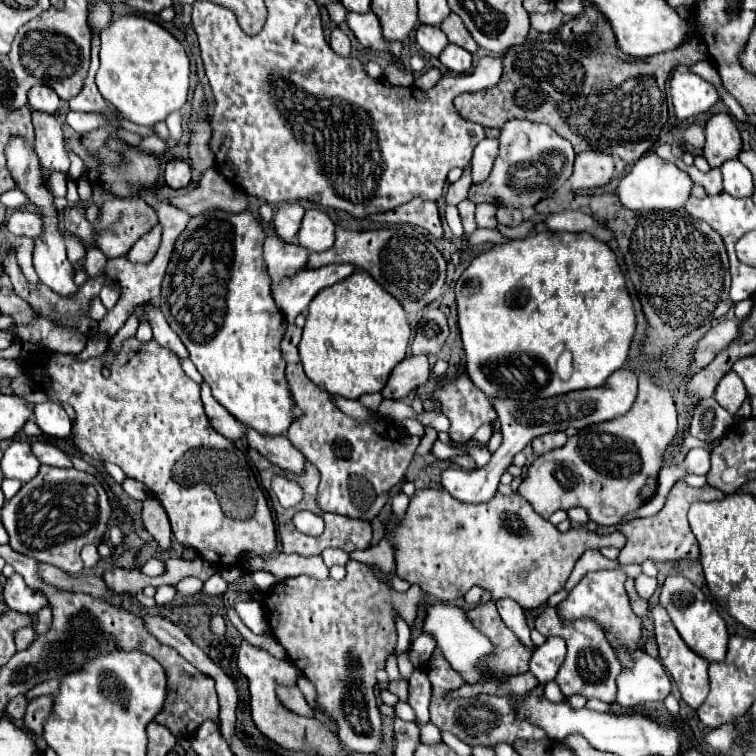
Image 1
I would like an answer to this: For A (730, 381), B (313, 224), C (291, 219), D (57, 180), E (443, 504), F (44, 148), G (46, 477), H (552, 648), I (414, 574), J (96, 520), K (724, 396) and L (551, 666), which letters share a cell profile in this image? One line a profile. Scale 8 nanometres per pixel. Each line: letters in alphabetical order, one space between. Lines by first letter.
A K
B
C
D
E I
F
G J
H L

